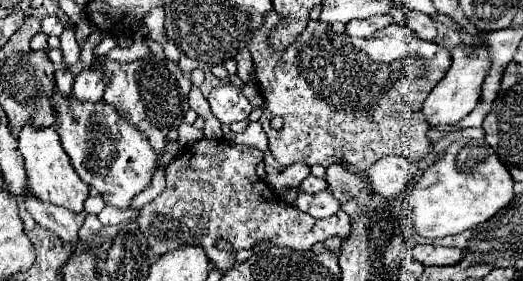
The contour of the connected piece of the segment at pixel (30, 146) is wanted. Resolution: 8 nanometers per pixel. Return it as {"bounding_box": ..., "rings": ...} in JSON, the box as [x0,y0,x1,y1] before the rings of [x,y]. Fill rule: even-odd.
{"bounding_box":[19,122,89,212],"rings":[[[31,122],[25,124],[23,130],[19,132],[19,152],[23,156],[25,170],[29,176],[29,190],[33,190],[33,194],[37,194],[39,200],[69,208],[71,212],[83,210],[83,202],[89,196],[89,186],[77,176],[75,168],[71,166],[71,160],[61,146],[61,138],[55,126],[45,130],[35,130]]]}

